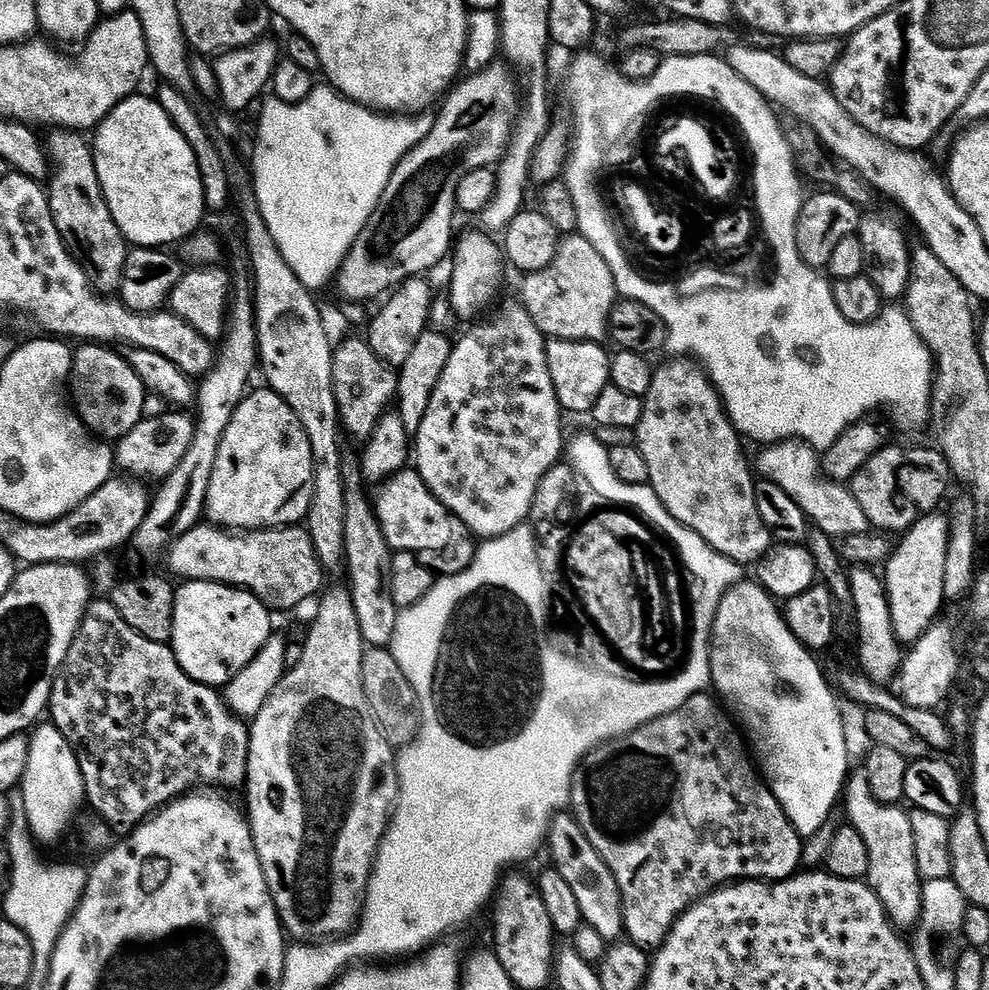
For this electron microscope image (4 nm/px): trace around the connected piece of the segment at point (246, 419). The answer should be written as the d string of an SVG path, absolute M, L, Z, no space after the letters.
M249 391L237 403L214 458L206 516L224 530L262 532L296 526L311 510L313 473L307 432L282 397L263 391Z

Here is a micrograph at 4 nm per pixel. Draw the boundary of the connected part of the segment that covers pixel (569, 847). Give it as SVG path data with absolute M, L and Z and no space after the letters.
M560 810L554 814L548 826L546 846L547 844L553 860L551 863L572 889L583 921L600 934L604 941L619 941L625 935L625 931L623 904L617 878L594 850L593 844L586 838L585 832L571 813Z

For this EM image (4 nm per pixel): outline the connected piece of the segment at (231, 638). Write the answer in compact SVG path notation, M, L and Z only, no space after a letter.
M188 580L176 588L174 630L170 647L182 670L186 670L190 678L203 684L227 686L273 636L272 619L273 613L252 592L233 588L230 584L218 584L214 580Z

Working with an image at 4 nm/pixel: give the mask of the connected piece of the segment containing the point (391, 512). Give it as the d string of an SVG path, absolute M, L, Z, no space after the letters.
M401 470L395 476L383 481L380 493L374 501L374 513L380 524L382 534L393 553L415 552L421 557L440 556L441 577L453 576L466 570L476 557L478 547L472 532L422 482L422 478L414 470Z

